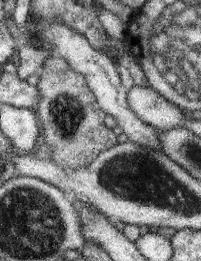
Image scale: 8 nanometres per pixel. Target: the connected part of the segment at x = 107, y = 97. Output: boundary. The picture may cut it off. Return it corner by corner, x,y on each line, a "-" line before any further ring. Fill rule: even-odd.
50,22
50,24
46,24
46,28
43,31
45,32
44,36
52,47
52,52
56,56
61,56
74,72
84,75
86,85
88,85
88,89
90,89
90,93
92,93
98,107
106,115
114,118
117,132
124,133
128,141
132,143
159,151
159,143
157,142
158,130
146,125
146,123
142,123
130,111
126,102
127,91
121,87
115,63
105,56
104,53
90,47
85,37
82,37
78,32
72,31
64,24

